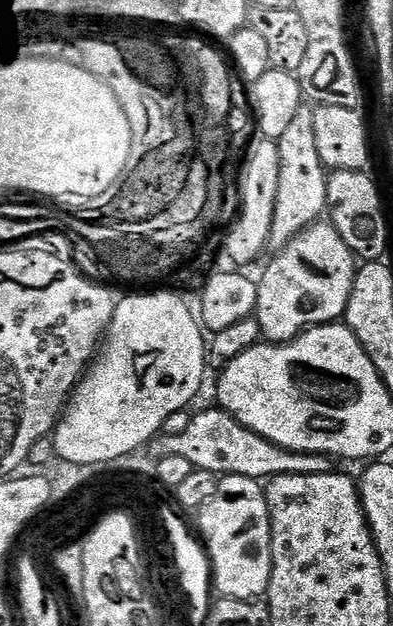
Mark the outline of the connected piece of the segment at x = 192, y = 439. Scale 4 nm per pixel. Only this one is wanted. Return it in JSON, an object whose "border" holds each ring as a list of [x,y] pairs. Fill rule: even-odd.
{"border":[[[222,408],[214,409],[203,410],[200,414],[192,413],[189,428],[185,428],[185,432],[178,436],[163,434],[156,437],[153,442],[156,455],[159,458],[185,456],[185,460],[189,460],[189,464],[193,464],[197,470],[213,472],[216,476],[232,474],[270,480],[277,476],[321,476],[336,473],[336,459],[328,458],[325,454],[306,454],[281,448],[257,436],[257,432],[245,428],[245,424],[229,416],[229,412]]]}

